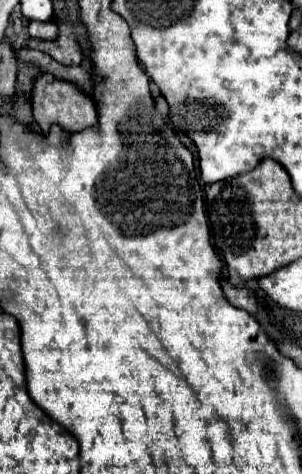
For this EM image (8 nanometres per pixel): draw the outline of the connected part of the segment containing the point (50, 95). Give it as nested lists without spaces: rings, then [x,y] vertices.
[[[49,73],[41,75],[35,81],[35,87],[33,87],[33,119],[39,125],[43,135],[49,133],[51,125],[59,125],[61,129],[65,129],[69,133],[77,133],[77,131],[99,125],[95,101],[91,101],[91,97],[87,97],[85,93],[77,93],[75,85],[67,85],[59,79],[51,77]]]

